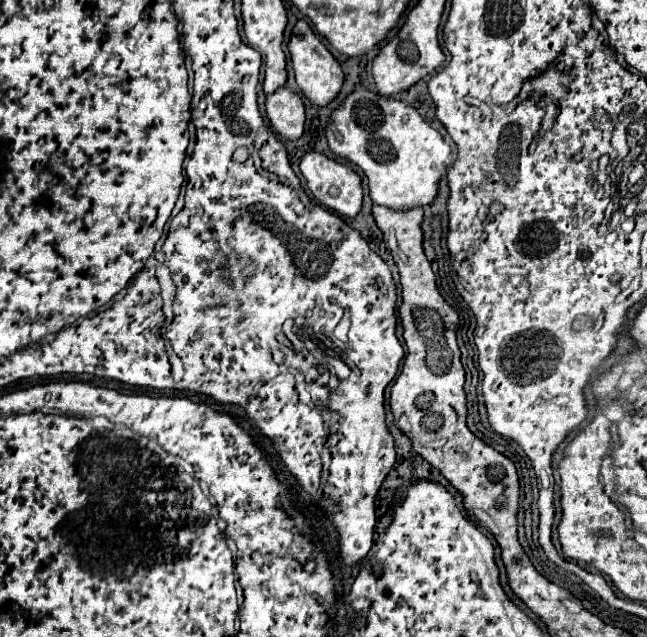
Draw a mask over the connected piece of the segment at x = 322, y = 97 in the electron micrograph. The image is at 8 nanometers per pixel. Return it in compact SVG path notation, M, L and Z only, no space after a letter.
M298 20L294 24L290 42L288 42L288 52L292 58L292 68L296 74L298 88L318 106L326 106L330 100L336 98L336 94L342 88L344 82L344 72L338 64L338 60L330 54L330 50L320 42L320 38L314 34L314 30L308 26L308 22Z

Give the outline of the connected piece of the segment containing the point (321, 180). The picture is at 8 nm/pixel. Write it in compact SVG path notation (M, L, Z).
M306 152L300 160L300 172L306 178L308 190L312 196L328 210L334 210L340 216L354 218L362 208L362 180L360 176L346 164L340 164L332 158L326 158L320 152Z

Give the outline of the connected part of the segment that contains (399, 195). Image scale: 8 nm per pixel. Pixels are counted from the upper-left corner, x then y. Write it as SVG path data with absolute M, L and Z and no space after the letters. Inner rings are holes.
M358 88L348 94L326 122L330 150L360 166L368 176L370 198L392 210L430 204L438 194L438 176L452 164L450 146L410 104Z

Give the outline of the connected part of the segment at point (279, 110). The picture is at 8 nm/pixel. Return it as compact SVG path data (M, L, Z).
M288 86L266 96L266 116L282 138L298 140L304 132L304 102Z

